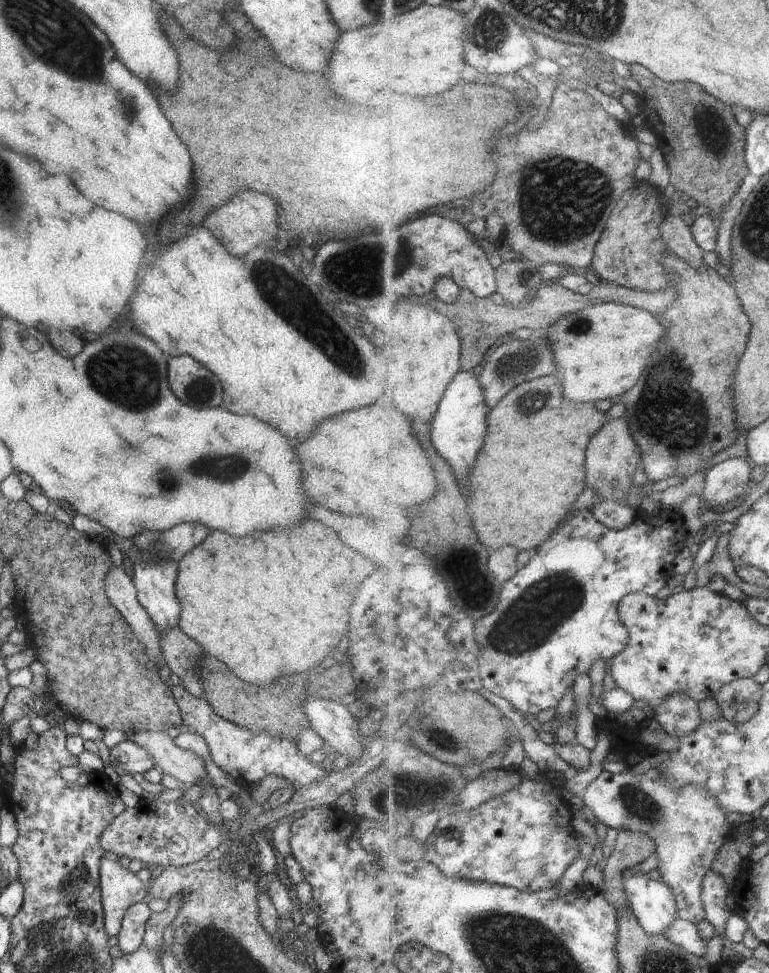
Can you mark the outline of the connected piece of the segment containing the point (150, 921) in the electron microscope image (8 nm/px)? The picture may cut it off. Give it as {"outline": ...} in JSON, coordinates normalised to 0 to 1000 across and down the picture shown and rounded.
{"outline":[[[230,918],[220,926],[220,932],[211,937],[196,937],[196,941],[189,946],[183,971],[189,971],[192,975],[207,975],[211,971],[212,956],[230,941],[242,926],[242,921],[238,918]]]}

